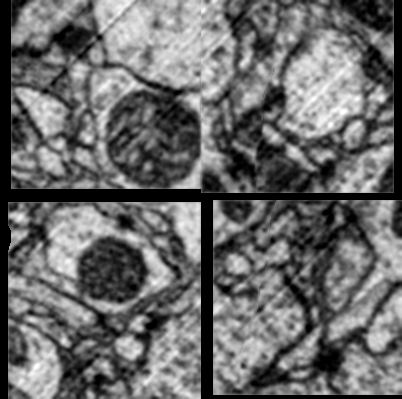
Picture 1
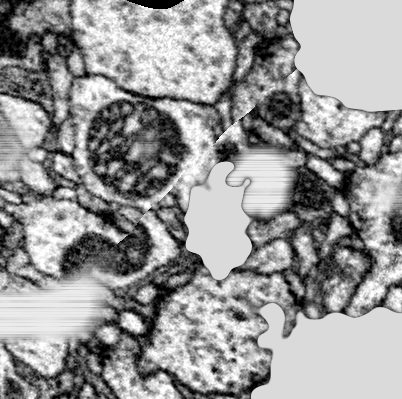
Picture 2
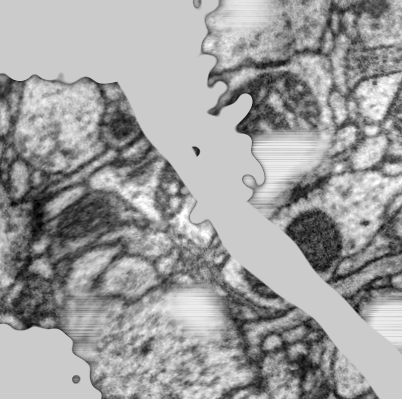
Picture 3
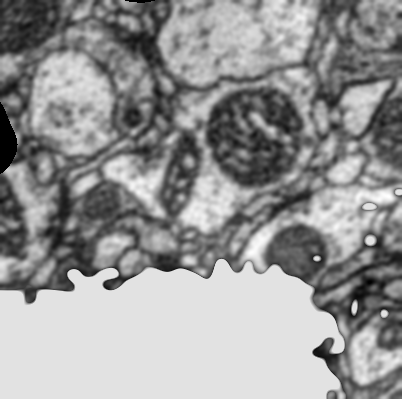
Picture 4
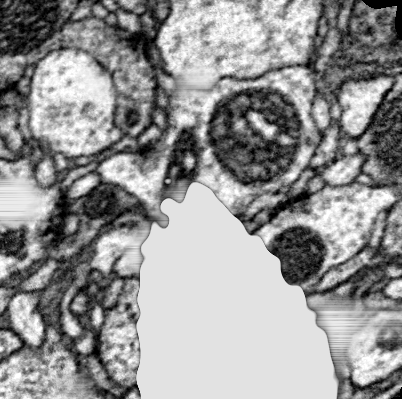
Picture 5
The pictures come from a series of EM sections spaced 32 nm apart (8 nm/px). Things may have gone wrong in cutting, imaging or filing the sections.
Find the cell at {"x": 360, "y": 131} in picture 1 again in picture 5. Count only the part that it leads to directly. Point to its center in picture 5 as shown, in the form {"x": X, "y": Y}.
{"x": 46, "y": 175}

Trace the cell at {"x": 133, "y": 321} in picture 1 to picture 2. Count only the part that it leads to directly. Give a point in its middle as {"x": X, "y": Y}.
{"x": 150, "y": 293}

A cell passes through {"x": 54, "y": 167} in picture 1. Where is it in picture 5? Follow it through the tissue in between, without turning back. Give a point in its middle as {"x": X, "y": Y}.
{"x": 339, "y": 173}

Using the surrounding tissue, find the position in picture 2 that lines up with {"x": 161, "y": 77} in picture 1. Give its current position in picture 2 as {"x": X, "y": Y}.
{"x": 140, "y": 87}

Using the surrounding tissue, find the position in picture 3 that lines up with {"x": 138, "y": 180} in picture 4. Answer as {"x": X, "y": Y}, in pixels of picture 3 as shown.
{"x": 129, "y": 187}

